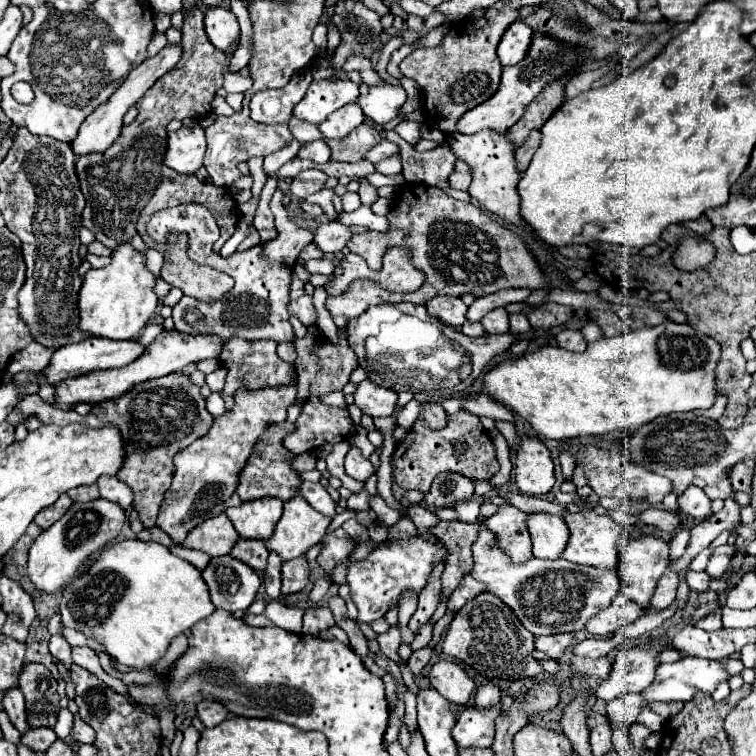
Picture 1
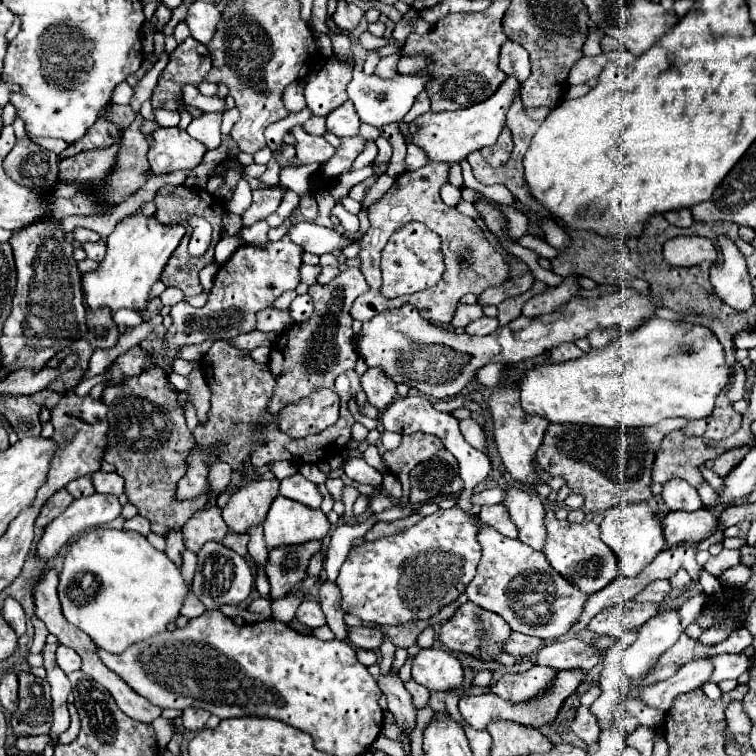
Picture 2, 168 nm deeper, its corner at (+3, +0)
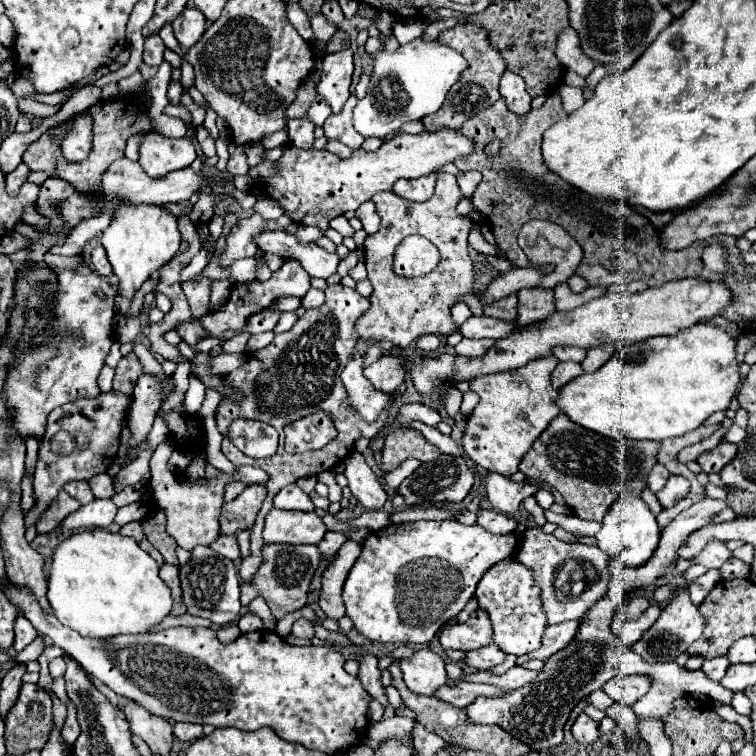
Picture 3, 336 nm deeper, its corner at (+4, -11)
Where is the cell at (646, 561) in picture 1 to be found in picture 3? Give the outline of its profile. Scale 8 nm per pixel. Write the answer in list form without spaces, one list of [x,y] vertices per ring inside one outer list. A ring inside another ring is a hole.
[[[621,496],[615,506],[611,506],[611,510],[607,512],[607,516],[603,518],[603,526],[601,530],[595,534],[597,538],[597,546],[607,554],[607,556],[617,556],[621,558],[627,566],[631,568],[639,568],[643,566],[653,552],[659,546],[659,538],[661,538],[661,530],[657,526],[655,514],[649,510],[649,506],[637,498],[637,496]]]

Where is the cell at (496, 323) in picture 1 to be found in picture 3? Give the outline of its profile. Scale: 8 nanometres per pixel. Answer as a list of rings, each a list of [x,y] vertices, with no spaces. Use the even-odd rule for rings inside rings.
[[[463,338],[463,340],[455,346],[455,352],[461,354],[461,356],[483,356],[493,344],[495,344],[495,340],[491,340],[491,338],[481,338],[481,340]]]

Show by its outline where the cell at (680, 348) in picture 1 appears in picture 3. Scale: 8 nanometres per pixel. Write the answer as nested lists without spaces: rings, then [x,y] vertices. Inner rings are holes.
[[[695,324],[673,336],[655,336],[623,346],[599,370],[567,382],[559,390],[555,404],[571,422],[613,440],[665,440],[699,428],[713,412],[727,410],[737,392],[737,384],[739,364],[735,360],[735,338],[715,326]]]

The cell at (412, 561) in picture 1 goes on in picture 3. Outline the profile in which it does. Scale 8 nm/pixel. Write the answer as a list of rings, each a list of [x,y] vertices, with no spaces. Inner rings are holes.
[[[443,520],[443,522],[407,522],[407,524],[391,524],[379,532],[371,532],[367,536],[367,540],[363,542],[363,552],[361,556],[357,558],[355,566],[351,568],[345,584],[343,584],[343,602],[345,602],[345,608],[347,608],[347,616],[353,620],[355,628],[367,636],[369,640],[375,640],[375,642],[389,642],[389,644],[427,644],[433,640],[433,636],[441,630],[441,626],[445,626],[449,620],[453,620],[463,608],[465,604],[471,600],[471,596],[475,594],[475,588],[477,588],[477,582],[481,580],[483,572],[487,568],[491,568],[493,564],[497,564],[499,560],[503,558],[509,558],[513,556],[515,552],[515,546],[517,546],[517,538],[515,534],[491,534],[487,532],[485,528],[481,528],[479,524],[473,524],[473,526],[465,526],[457,520]]]

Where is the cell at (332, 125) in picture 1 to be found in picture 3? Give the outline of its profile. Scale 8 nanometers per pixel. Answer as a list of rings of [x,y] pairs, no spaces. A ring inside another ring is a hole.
[[[352,94],[350,98],[345,102],[343,110],[339,114],[331,114],[325,124],[323,124],[323,130],[325,130],[325,136],[327,138],[335,138],[339,142],[343,142],[345,146],[357,150],[361,146],[361,142],[365,140],[355,128],[353,128],[353,122],[351,122],[351,110],[353,106],[357,104],[357,97]]]

